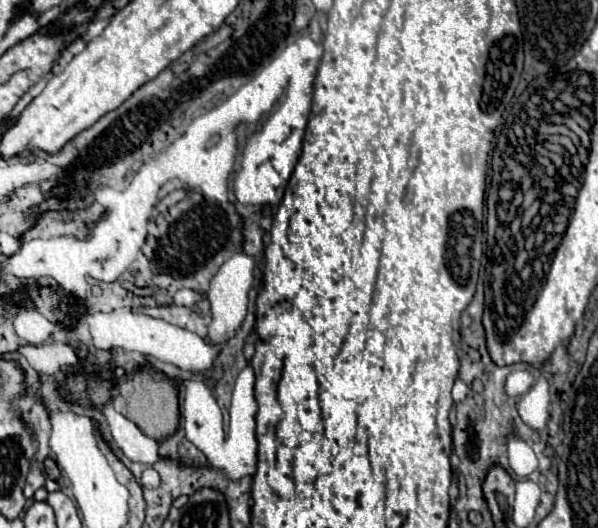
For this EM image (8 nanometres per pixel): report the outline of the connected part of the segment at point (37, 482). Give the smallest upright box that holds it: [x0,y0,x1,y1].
[24,471,44,499]

